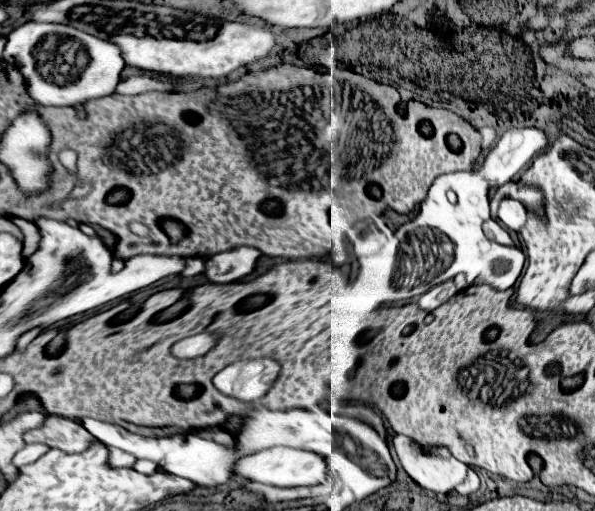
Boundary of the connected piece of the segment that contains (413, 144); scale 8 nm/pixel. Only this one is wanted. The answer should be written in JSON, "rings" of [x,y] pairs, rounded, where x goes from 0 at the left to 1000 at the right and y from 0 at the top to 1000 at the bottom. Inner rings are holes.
{"rings":[[[691,194],[681,217],[657,221],[654,233],[661,241],[667,280],[661,288],[661,299],[654,299],[654,307],[647,311],[647,319],[637,331],[630,331],[624,342],[610,342],[603,358],[597,362],[597,370],[617,370],[617,374],[607,374],[610,389],[600,393],[607,397],[597,405],[603,413],[644,413],[647,405],[657,405],[674,421],[687,421],[711,397],[711,386],[718,382],[718,370],[724,366],[724,354],[731,354],[731,346],[745,339],[761,339],[761,335],[788,335],[798,327],[808,303],[808,260],[785,233],[778,233],[775,225],[755,213],[718,209],[714,202]],[[711,237],[721,237],[728,245],[728,264],[721,268],[708,264],[704,249]],[[758,260],[775,268],[778,276],[775,295],[758,295],[758,288],[751,284],[751,264]],[[624,358],[640,370],[637,389],[624,382]]]}

